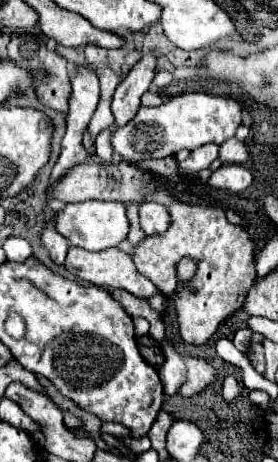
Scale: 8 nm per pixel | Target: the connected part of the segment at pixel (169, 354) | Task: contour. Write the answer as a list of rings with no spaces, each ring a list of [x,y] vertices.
[[[164,339],[162,343],[162,351],[164,351],[164,365],[160,367],[160,381],[164,385],[164,393],[166,395],[174,395],[180,385],[184,383],[184,375],[186,375],[186,367],[184,367],[184,361],[180,359],[174,343],[170,339]]]

